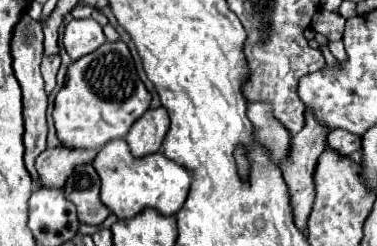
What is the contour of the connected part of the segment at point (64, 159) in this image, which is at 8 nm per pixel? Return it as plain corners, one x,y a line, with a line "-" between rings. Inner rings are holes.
63,146
47,148
35,160
35,168
39,174
41,188
61,188
65,180
71,176
77,164
91,162
95,154
87,150
67,150

